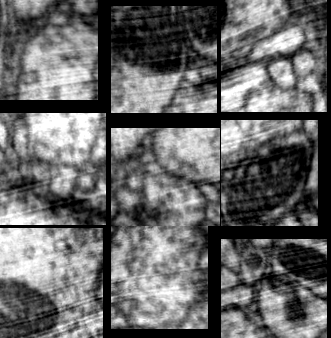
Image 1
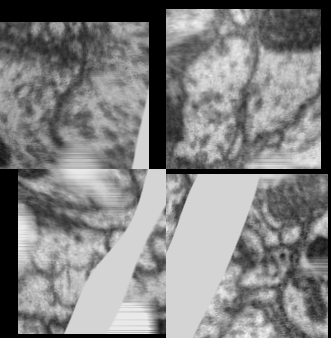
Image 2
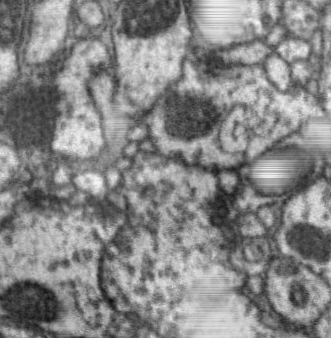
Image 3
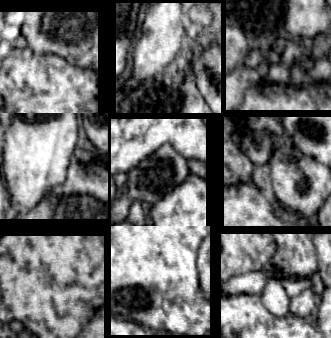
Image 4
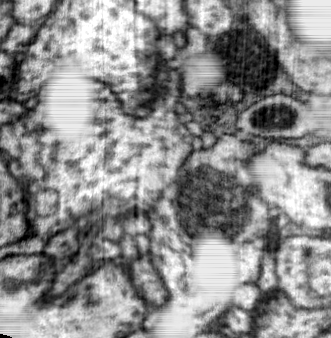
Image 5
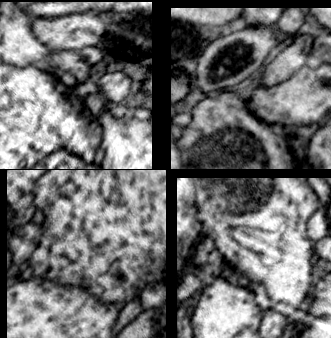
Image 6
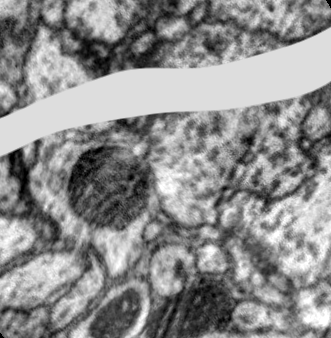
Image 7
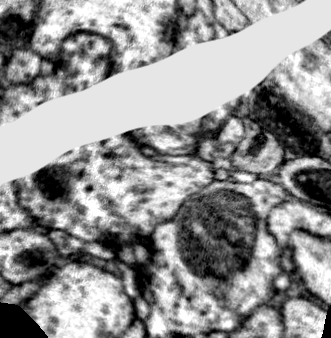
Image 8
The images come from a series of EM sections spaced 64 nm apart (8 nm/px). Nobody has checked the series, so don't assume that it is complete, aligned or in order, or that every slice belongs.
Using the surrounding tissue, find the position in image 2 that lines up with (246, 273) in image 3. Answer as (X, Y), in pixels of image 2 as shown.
(266, 286)

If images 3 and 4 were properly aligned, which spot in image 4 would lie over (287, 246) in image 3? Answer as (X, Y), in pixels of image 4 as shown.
(290, 137)

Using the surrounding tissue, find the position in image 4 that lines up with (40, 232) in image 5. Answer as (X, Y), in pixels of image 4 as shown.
(250, 170)

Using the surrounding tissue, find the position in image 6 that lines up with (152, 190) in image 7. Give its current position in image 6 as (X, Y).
(185, 158)

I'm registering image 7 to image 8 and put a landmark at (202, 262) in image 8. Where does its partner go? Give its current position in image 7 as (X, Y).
(90, 162)

